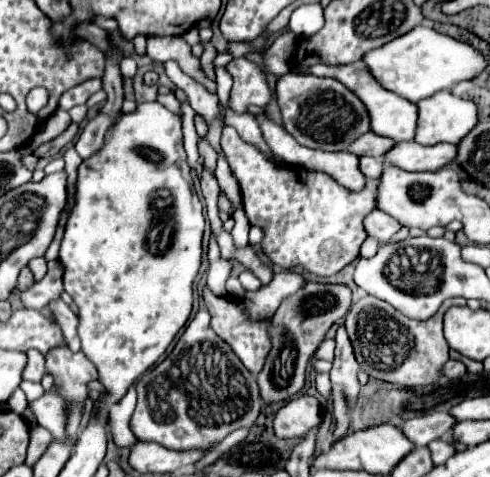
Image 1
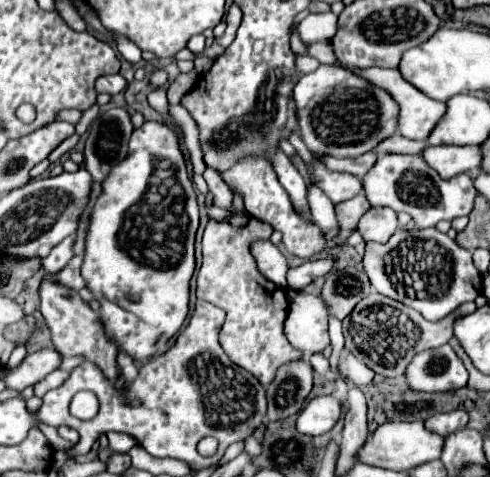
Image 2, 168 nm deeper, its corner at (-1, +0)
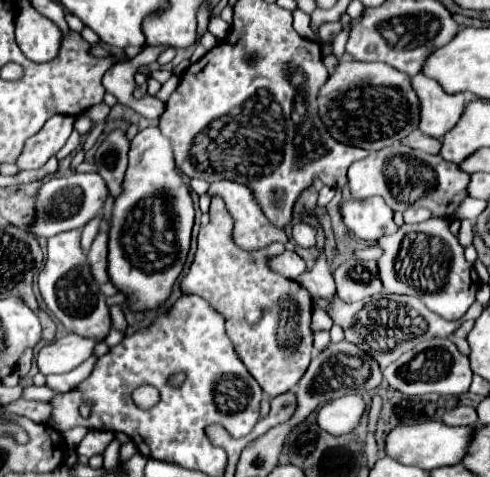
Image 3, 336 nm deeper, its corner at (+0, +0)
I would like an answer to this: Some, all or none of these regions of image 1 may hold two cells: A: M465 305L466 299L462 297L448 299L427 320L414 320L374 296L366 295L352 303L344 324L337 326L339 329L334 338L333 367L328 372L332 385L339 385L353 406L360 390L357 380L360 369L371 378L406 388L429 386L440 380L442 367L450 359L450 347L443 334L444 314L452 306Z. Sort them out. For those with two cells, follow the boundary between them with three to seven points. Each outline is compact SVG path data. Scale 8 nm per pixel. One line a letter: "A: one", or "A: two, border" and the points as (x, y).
A: two, border (344, 324), (353, 355), (360, 368)

